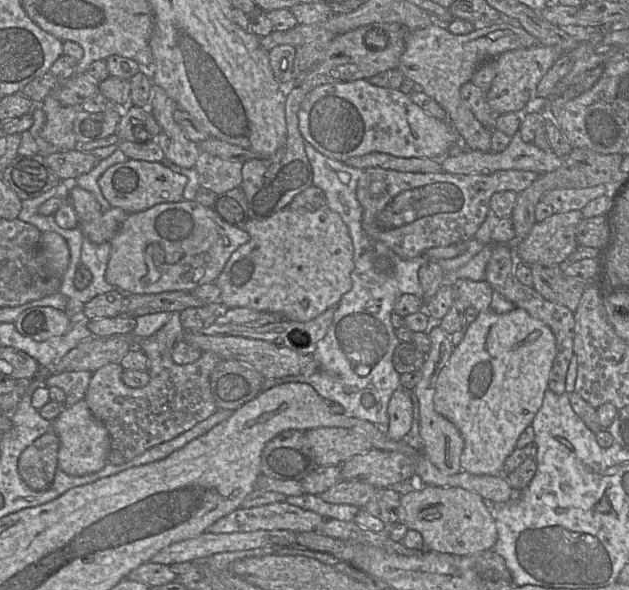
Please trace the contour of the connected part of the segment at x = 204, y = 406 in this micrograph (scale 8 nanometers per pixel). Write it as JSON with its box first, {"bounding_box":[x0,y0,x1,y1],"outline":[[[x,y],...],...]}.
{"bounding_box":[84,312,221,465],"outline":[[[172,312],[171,319],[153,335],[140,340],[140,350],[149,360],[147,370],[150,381],[141,388],[132,388],[122,381],[124,369],[120,364],[110,363],[92,373],[84,400],[93,416],[102,422],[110,436],[108,463],[120,465],[143,454],[150,448],[172,440],[188,431],[197,423],[204,421],[218,408],[210,387],[210,375],[221,358],[213,352],[203,352],[198,360],[191,364],[178,365],[171,356],[174,344],[182,340],[184,329],[180,320],[180,312]]]}

